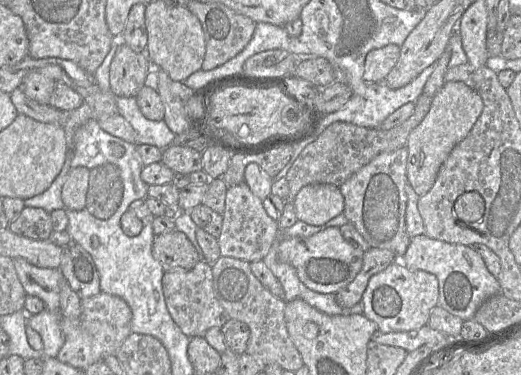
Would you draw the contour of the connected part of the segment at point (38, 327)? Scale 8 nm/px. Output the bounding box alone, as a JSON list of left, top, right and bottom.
[27,309,65,358]

